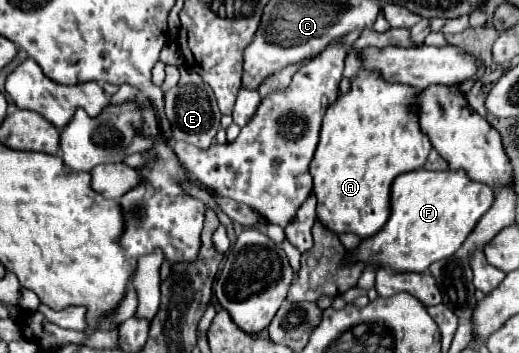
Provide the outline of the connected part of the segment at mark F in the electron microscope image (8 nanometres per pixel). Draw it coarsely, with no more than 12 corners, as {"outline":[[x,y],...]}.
{"outline":[[418,168],[392,184],[386,226],[350,252],[426,272],[492,206],[466,170]]}

